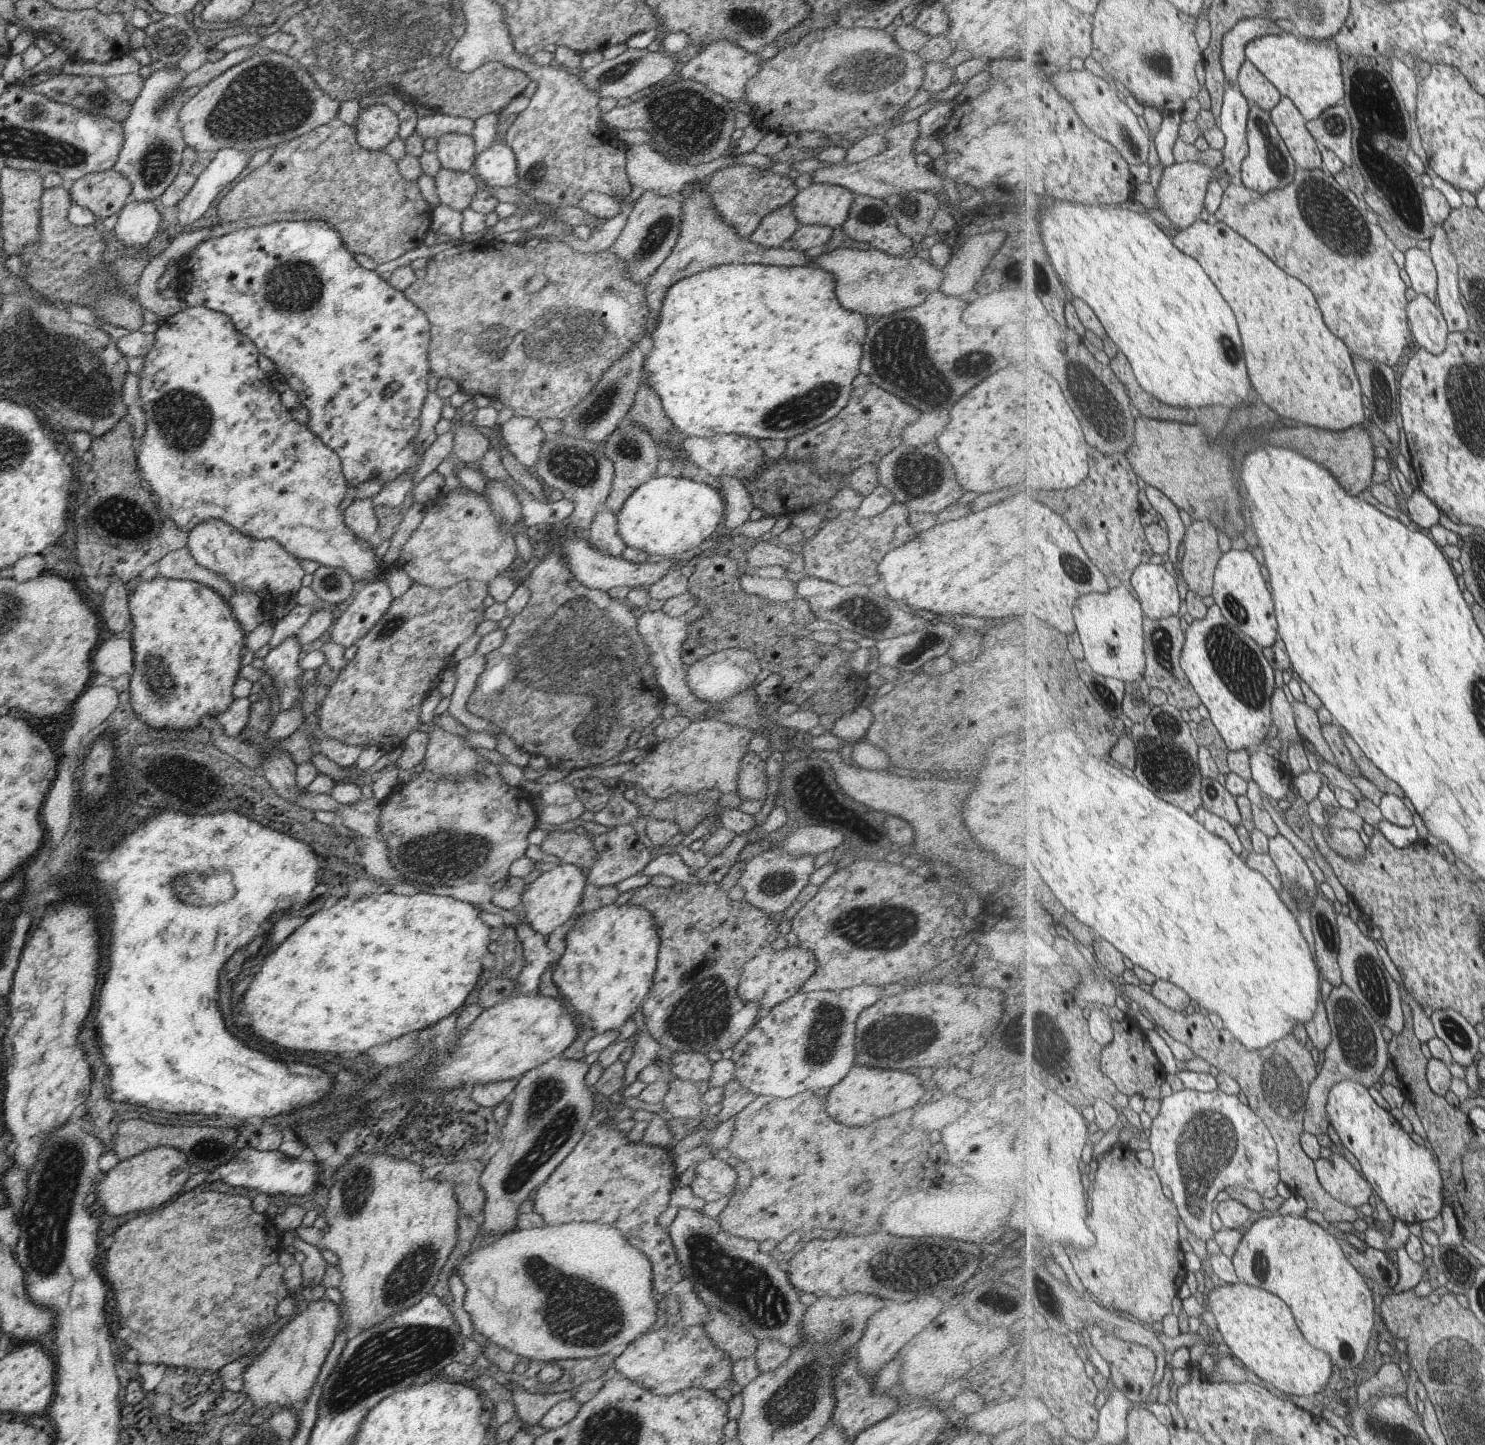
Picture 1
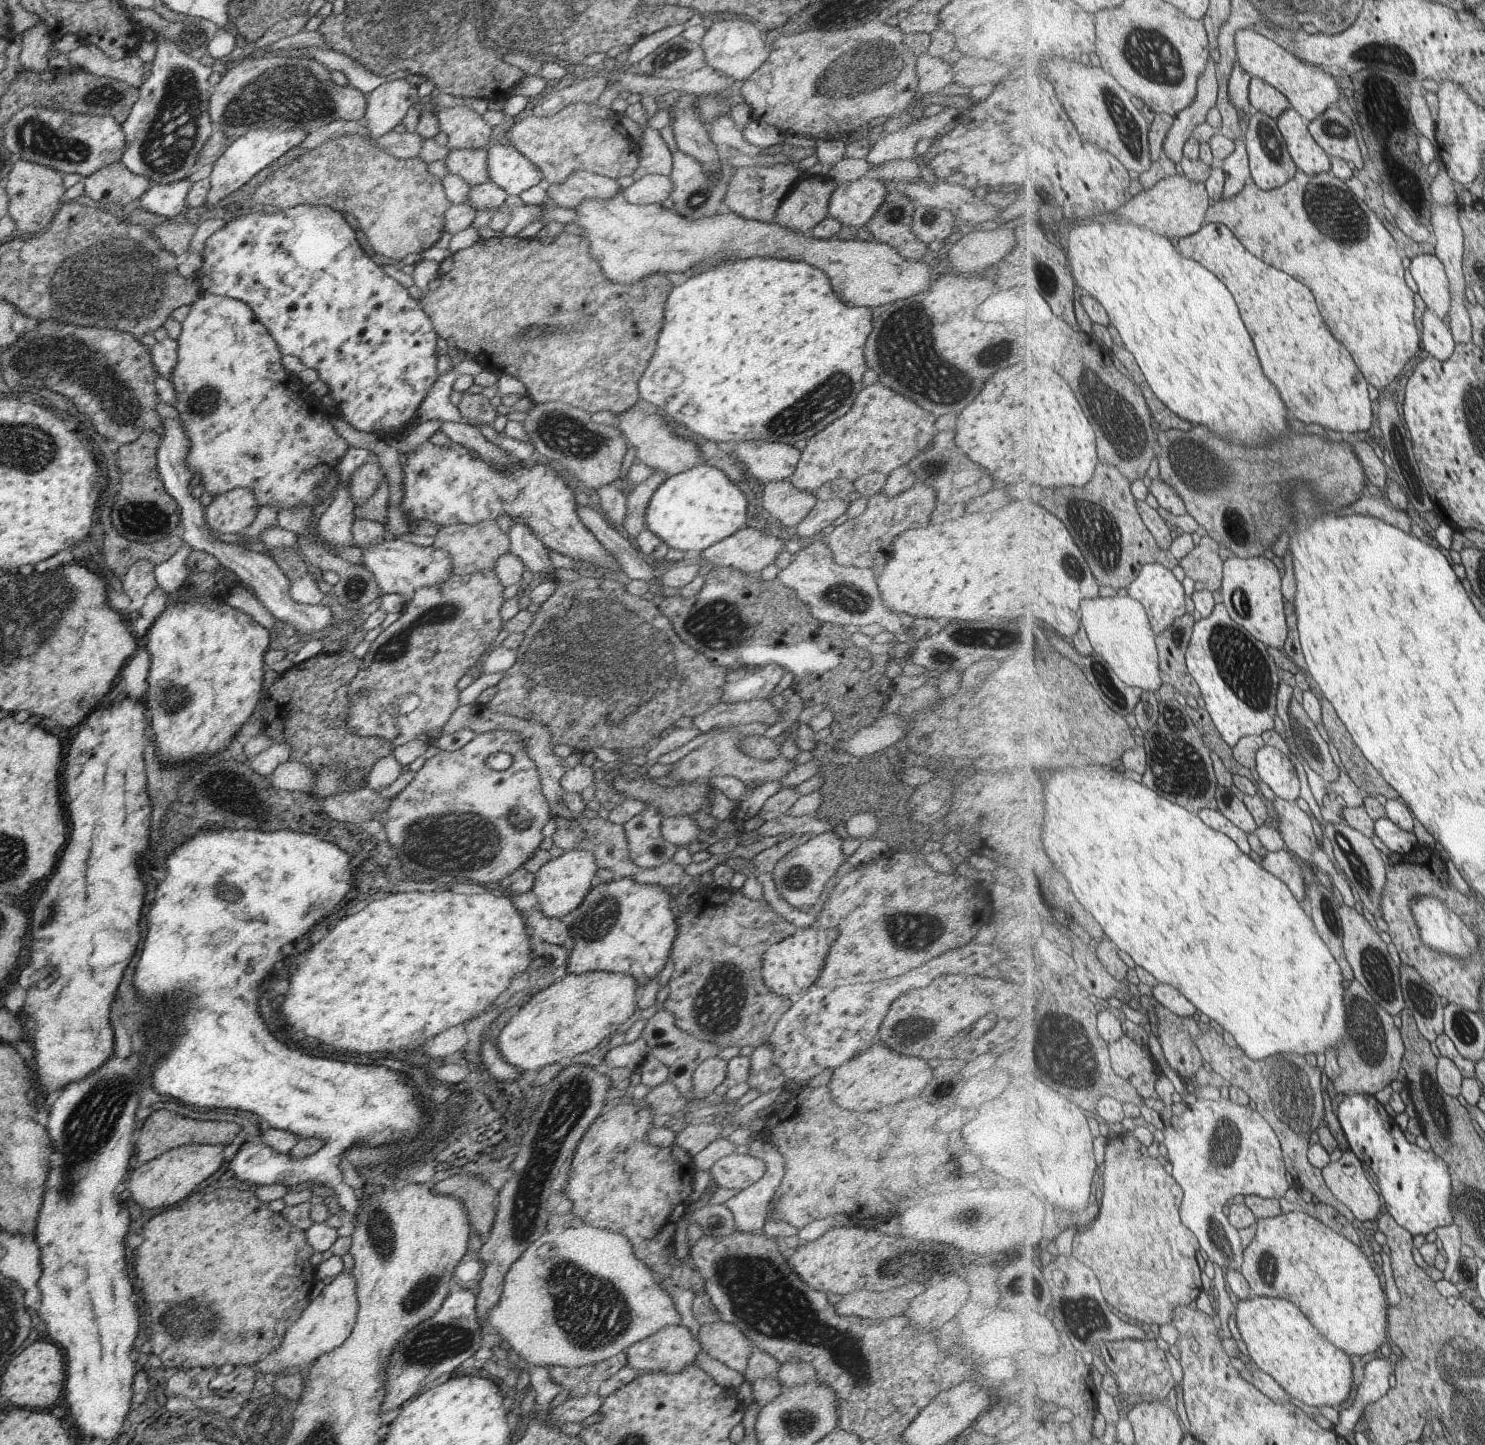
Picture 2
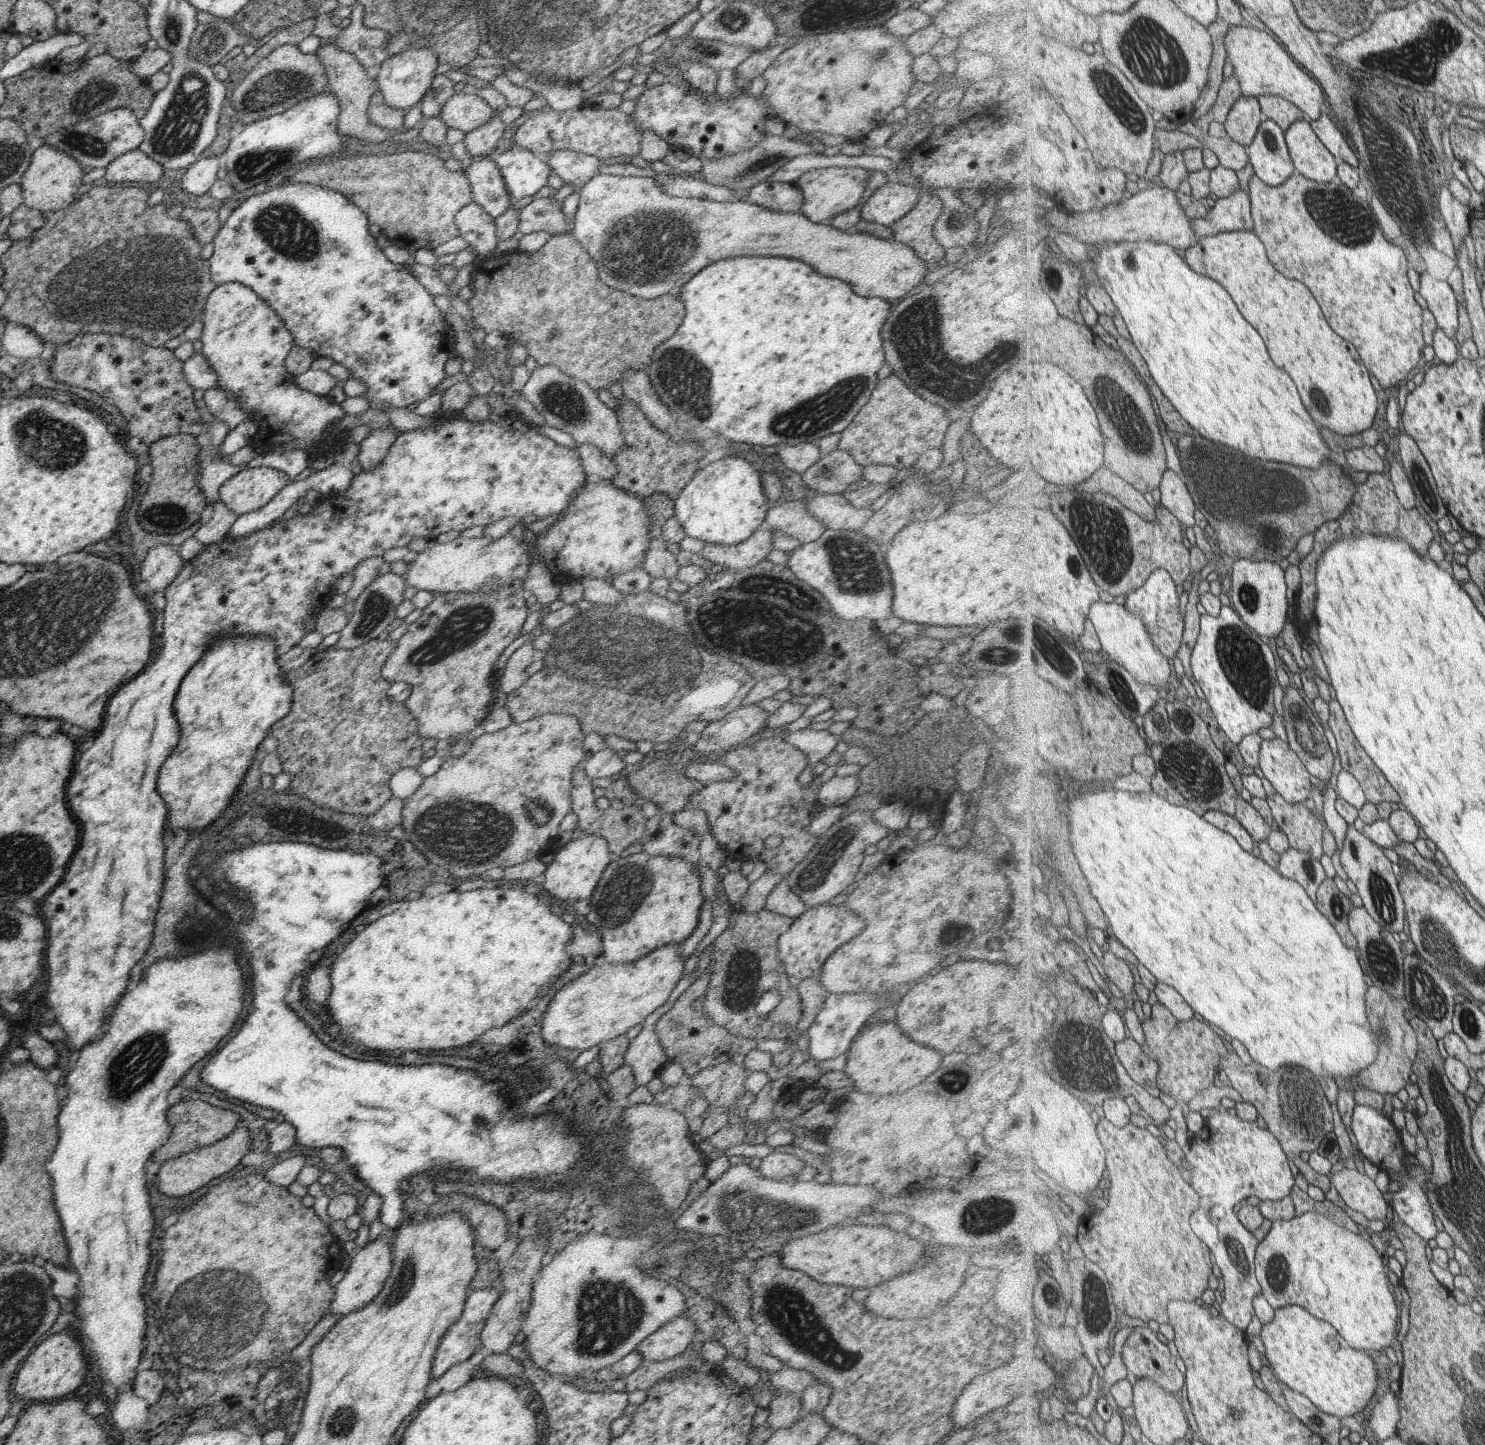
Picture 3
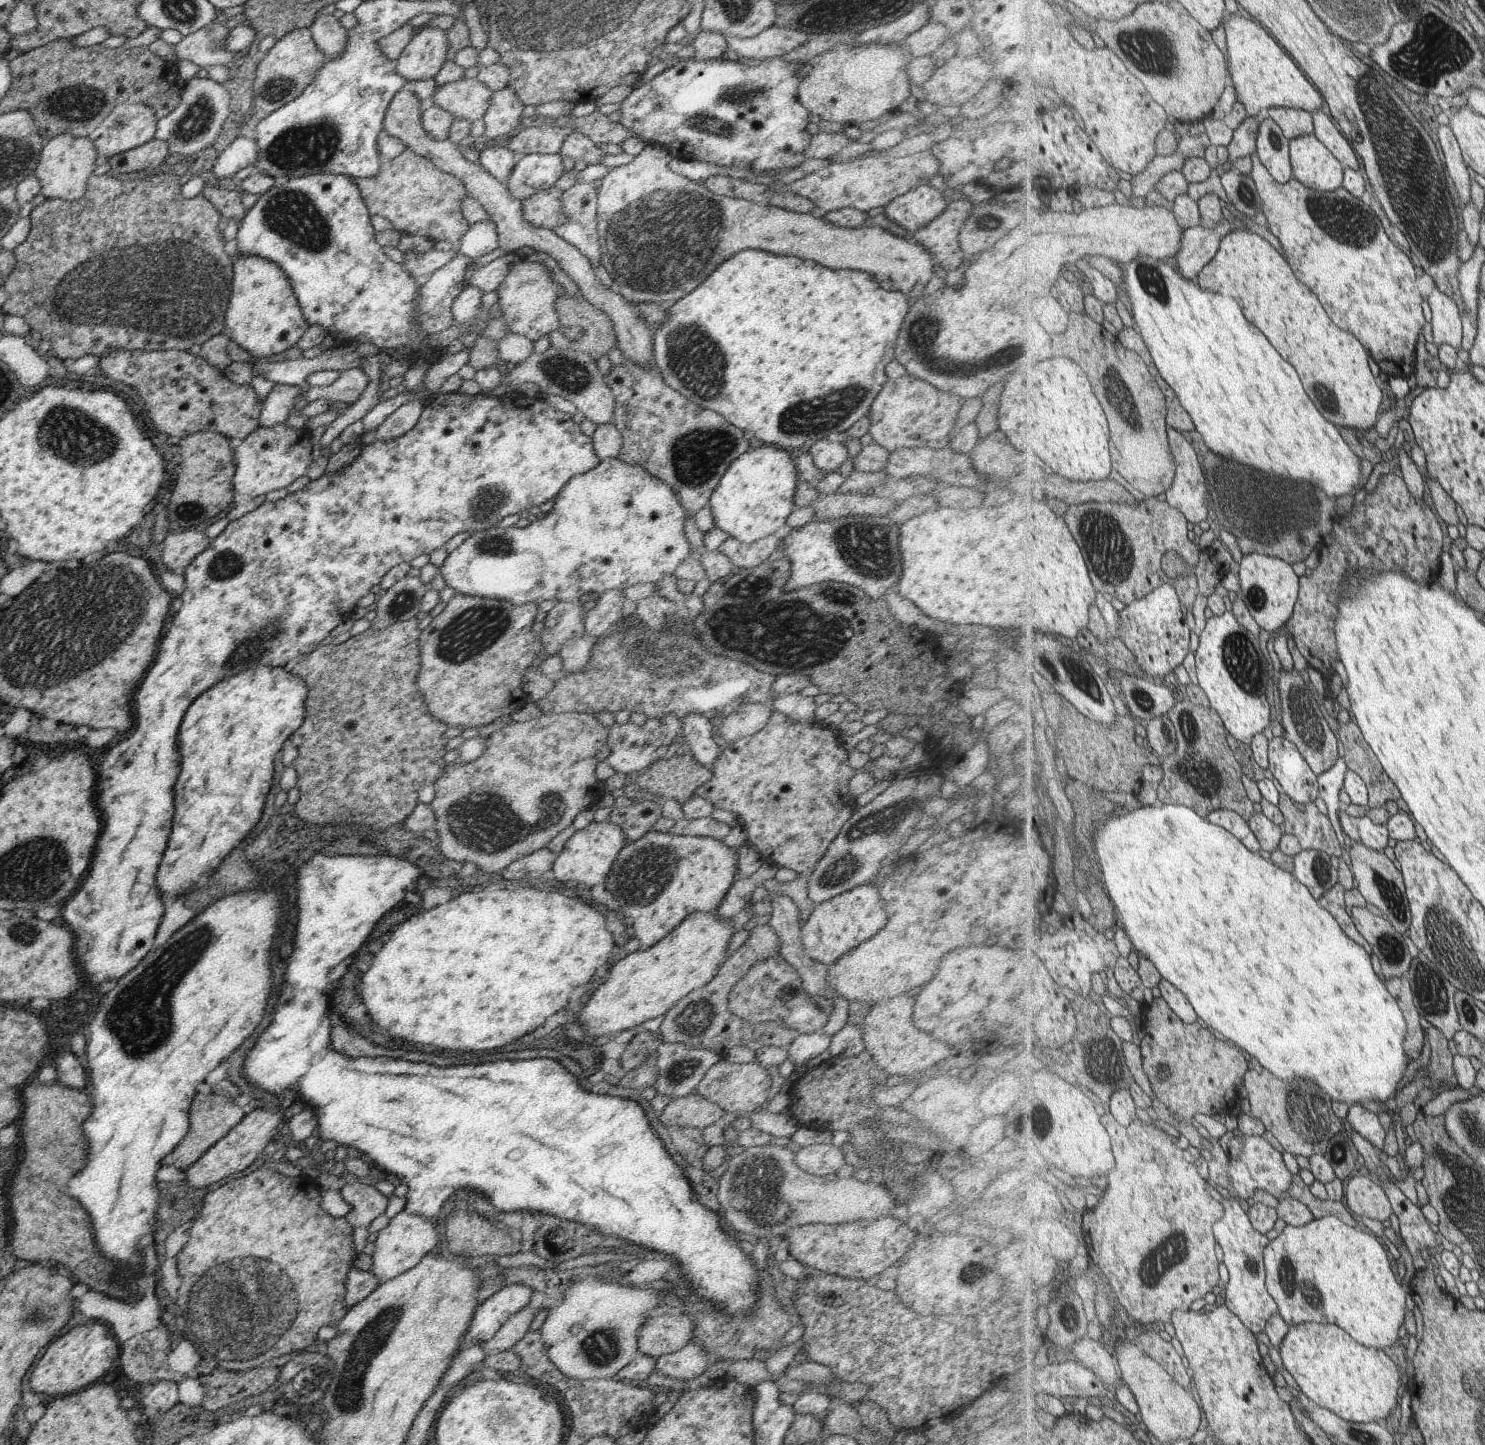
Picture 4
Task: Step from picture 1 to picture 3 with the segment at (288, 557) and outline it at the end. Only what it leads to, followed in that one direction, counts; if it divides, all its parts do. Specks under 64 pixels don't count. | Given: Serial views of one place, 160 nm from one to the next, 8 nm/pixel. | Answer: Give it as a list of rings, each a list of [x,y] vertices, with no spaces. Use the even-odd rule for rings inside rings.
[[[242,466],[221,483],[217,497],[240,516],[267,504],[288,483],[282,471],[267,466]]]

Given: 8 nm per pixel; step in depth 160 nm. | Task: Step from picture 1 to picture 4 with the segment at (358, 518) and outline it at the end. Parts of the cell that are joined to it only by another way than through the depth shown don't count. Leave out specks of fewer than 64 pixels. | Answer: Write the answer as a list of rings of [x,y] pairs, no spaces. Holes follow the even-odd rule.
[[[413,399],[403,403],[397,410],[388,414],[385,420],[377,426],[375,439],[388,441],[411,430],[418,421],[425,402],[425,400]]]

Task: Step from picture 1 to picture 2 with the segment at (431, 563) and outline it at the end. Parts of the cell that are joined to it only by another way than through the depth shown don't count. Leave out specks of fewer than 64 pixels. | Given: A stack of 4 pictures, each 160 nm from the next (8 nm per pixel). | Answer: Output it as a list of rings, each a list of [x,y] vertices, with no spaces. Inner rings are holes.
[[[481,521],[474,525],[441,526],[438,524],[436,528],[435,542],[429,547],[443,549],[450,554],[450,561],[452,562],[450,569],[453,575],[493,569],[496,558],[508,552],[508,534],[499,529],[496,521]]]

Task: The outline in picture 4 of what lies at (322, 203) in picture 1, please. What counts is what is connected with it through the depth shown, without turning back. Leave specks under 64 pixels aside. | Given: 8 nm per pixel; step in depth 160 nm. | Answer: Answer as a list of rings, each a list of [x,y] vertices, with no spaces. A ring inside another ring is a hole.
[[[406,148],[399,156],[393,158],[393,160],[388,160],[387,162],[383,162],[382,160],[380,170],[375,177],[369,177],[366,179],[356,177],[354,179],[355,182],[358,184],[360,193],[362,194],[364,203],[366,204],[369,216],[373,214],[383,216],[383,218],[388,219],[393,225],[393,228],[395,228],[395,230],[399,231],[400,233],[424,235],[429,239],[433,239],[434,241],[445,240],[452,244],[457,244],[461,236],[463,236],[463,234],[467,232],[469,223],[465,220],[464,216],[462,215],[462,212],[460,211],[460,202],[465,197],[467,197],[467,192],[465,190],[465,187],[463,186],[463,183],[458,178],[455,178],[452,174],[439,170],[429,159],[415,154],[411,149]]]

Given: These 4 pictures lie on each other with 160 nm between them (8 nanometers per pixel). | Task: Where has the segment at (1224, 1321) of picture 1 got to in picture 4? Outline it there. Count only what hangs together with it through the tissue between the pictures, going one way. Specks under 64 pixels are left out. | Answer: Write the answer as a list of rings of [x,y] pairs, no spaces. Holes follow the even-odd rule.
[[[1312,1322],[1312,1323],[1303,1323],[1303,1326],[1294,1326],[1294,1324],[1290,1324],[1290,1329],[1289,1329],[1289,1332],[1287,1333],[1287,1336],[1285,1337],[1285,1342],[1283,1342],[1283,1344],[1282,1344],[1282,1349],[1280,1350],[1280,1354],[1281,1354],[1283,1363],[1284,1363],[1283,1365],[1288,1370],[1288,1372],[1291,1374],[1291,1376],[1293,1376],[1294,1380],[1297,1382],[1297,1384],[1298,1384],[1299,1388],[1301,1388],[1302,1392],[1310,1399],[1310,1402],[1314,1401],[1317,1404],[1317,1406],[1325,1407],[1326,1409],[1332,1410],[1335,1414],[1338,1414],[1341,1418],[1344,1418],[1345,1420],[1348,1420],[1349,1422],[1361,1423],[1361,1424],[1363,1424],[1363,1423],[1381,1423],[1381,1422],[1387,1420],[1387,1418],[1389,1418],[1389,1416],[1391,1416],[1391,1412],[1393,1412],[1393,1410],[1395,1410],[1395,1406],[1397,1406],[1399,1404],[1399,1396],[1405,1397],[1405,1396],[1401,1396],[1401,1394],[1399,1394],[1399,1388],[1401,1388],[1401,1372],[1399,1372],[1399,1366],[1397,1366],[1397,1364],[1395,1364],[1395,1362],[1393,1362],[1393,1360],[1391,1360],[1391,1358],[1389,1358],[1389,1356],[1387,1356],[1387,1354],[1385,1354],[1385,1352],[1383,1352],[1382,1350],[1369,1348],[1368,1346],[1365,1346],[1365,1345],[1361,1344],[1360,1342],[1357,1342],[1357,1340],[1355,1340],[1346,1330],[1343,1330],[1343,1328],[1341,1328],[1340,1326],[1333,1325],[1332,1323]]]

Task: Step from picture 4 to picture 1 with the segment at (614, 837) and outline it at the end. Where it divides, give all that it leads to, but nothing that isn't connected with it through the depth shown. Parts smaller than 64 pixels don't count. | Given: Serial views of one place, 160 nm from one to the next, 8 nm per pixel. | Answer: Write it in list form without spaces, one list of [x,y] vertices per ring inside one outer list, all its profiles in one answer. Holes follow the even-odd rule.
[[[560,862],[545,867],[537,878],[523,887],[520,894],[519,906],[525,911],[524,920],[535,932],[547,936],[554,928],[567,922],[579,909],[585,884],[584,871],[577,865]]]

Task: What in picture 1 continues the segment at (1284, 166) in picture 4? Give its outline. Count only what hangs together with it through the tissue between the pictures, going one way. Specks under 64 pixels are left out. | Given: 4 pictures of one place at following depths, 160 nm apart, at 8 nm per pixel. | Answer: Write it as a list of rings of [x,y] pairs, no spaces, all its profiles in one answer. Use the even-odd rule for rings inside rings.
[[[1257,105],[1250,107],[1248,118],[1248,143],[1250,151],[1242,166],[1242,182],[1247,188],[1265,194],[1270,190],[1282,186],[1281,178],[1269,164],[1269,150],[1267,150],[1267,138],[1261,132],[1259,116],[1269,116],[1266,110]]]

